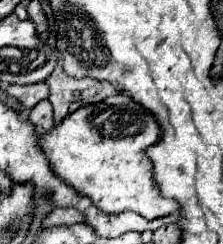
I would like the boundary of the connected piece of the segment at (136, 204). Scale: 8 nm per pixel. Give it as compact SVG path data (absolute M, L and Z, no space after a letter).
M126 94L84 106L56 124L52 132L40 132L40 146L60 180L88 196L104 212L134 210L146 220L164 218L180 210L176 200L168 200L160 194L152 178L154 166L146 150L154 146L156 140L160 140L156 116Z

